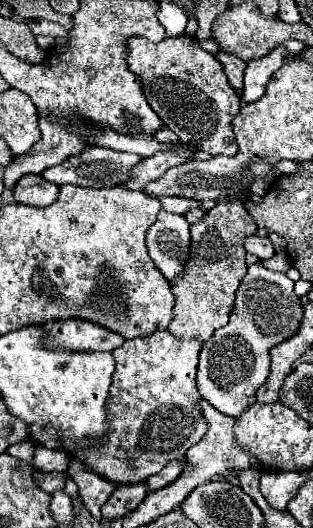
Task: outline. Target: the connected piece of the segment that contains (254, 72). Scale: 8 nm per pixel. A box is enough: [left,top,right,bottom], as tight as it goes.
[241,46,289,102]

